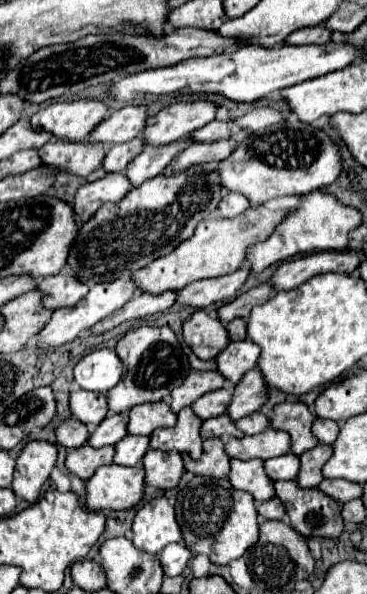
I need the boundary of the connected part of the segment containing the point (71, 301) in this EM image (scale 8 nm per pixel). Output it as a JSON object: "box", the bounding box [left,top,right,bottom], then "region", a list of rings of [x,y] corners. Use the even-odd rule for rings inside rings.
{"box":[38,269,88,309],"region":[[[70,269],[52,277],[38,279],[38,289],[46,293],[44,305],[48,309],[72,307],[88,293],[88,285],[82,283]]]}

